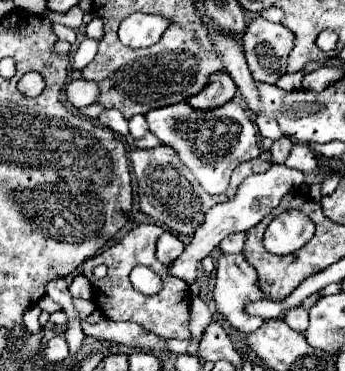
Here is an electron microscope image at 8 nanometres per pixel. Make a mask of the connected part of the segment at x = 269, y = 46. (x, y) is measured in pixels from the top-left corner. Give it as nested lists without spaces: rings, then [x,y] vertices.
[[[254,17],[244,33],[244,53],[256,81],[276,83],[286,73],[294,35],[280,23]]]

